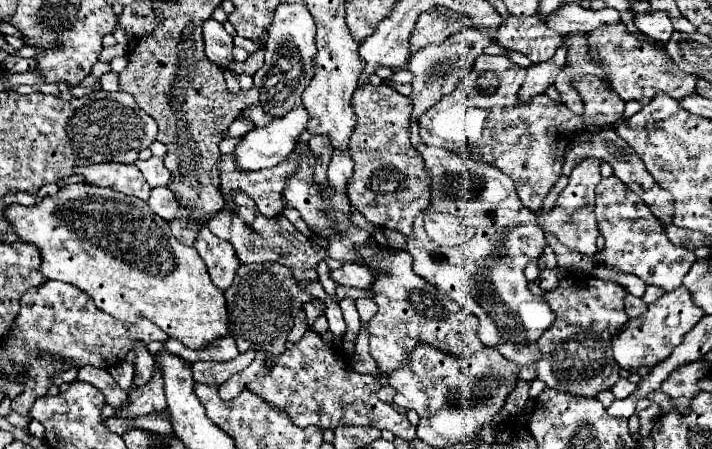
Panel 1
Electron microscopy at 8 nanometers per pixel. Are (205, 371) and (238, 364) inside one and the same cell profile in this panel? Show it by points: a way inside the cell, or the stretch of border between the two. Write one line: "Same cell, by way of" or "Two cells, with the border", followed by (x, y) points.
Same cell, by way of (221, 368)

